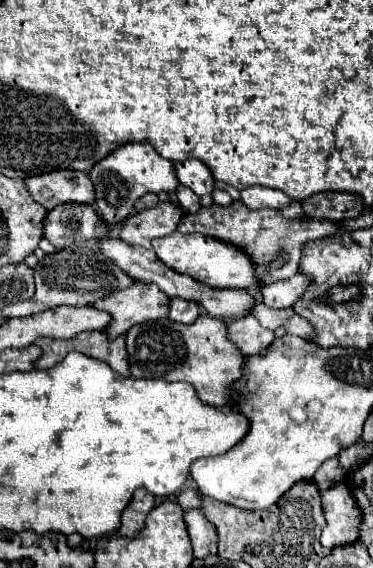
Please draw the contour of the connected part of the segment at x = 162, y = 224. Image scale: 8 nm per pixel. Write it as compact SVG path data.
M166 200L158 202L152 210L142 210L130 218L126 218L126 224L120 232L120 238L132 246L140 246L150 250L152 240L158 236L172 234L178 228L178 220L184 216L184 210Z

